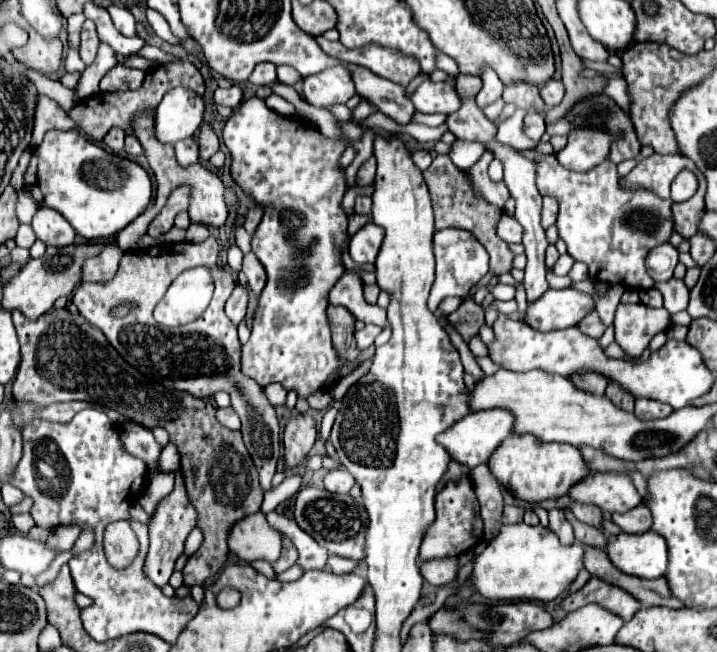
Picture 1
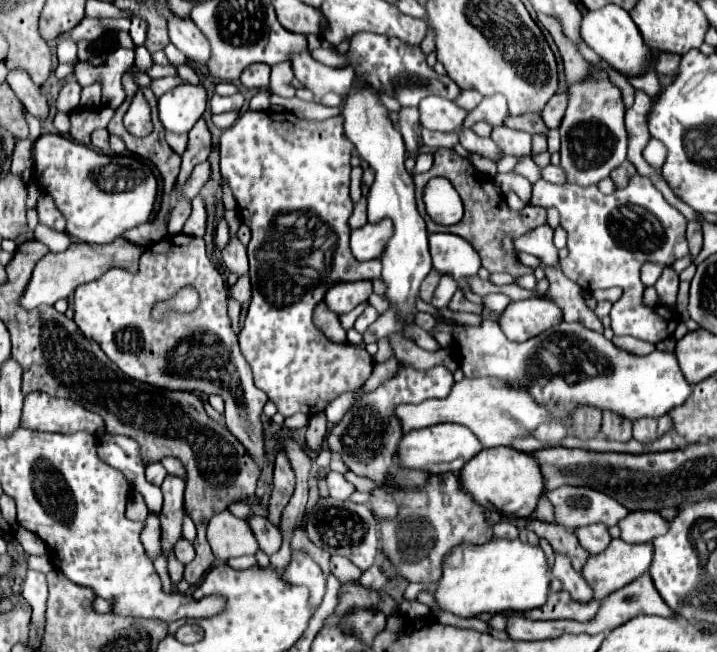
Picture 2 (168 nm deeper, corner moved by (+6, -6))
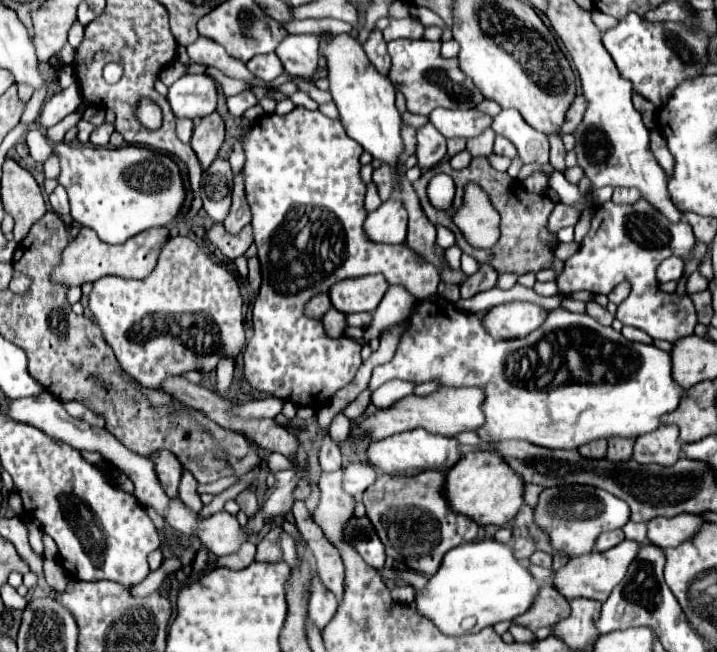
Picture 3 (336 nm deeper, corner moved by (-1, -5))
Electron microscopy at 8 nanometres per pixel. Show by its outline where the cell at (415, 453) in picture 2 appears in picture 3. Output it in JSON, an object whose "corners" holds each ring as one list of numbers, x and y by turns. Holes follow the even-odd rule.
{"corners":[[413,429,399,435,391,435,377,443,369,443,369,447,365,449,365,455,367,455,367,463,371,463,373,467,381,469,387,475,415,475,425,469,449,471,461,457,457,445,459,443,453,437,433,435,425,429]]}

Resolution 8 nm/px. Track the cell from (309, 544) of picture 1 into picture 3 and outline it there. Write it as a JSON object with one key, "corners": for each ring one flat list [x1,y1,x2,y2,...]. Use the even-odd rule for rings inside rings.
{"corners":[[315,575,313,585,311,585,311,601,309,601,309,619,317,625,317,629,323,629,335,615,337,611,337,599,327,591,319,577]]}

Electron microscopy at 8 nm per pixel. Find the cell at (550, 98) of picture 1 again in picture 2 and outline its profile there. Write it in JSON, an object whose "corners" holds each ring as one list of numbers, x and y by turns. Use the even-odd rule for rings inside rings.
{"corners":[[556,92,548,100,548,104,544,106,544,112,542,112,542,120,546,122,548,128,558,128,560,126,564,110,566,110,566,104,568,104,568,96,564,92]]}

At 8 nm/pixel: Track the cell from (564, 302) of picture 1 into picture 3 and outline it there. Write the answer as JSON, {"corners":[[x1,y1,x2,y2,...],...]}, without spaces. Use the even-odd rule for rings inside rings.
{"corners":[[511,301,489,309,483,317,483,327,495,339,513,339,535,331,545,317,547,311,535,303]]}

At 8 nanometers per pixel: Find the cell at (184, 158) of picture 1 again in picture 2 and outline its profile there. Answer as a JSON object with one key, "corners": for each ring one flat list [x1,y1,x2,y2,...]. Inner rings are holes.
{"corners":[[166,132,166,142,170,144,170,148,176,152,176,154,184,154,186,152,186,144,188,144,188,136,186,134,170,134]]}

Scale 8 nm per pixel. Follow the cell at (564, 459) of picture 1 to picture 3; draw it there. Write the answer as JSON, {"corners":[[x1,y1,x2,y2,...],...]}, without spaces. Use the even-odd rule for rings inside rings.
{"corners":[[473,451,463,455,463,459,455,463,455,469,447,473,445,491,451,509,459,511,459,515,467,515,469,519,475,519,475,523,479,523,481,527,509,525,509,521,523,505,523,479,491,451]]}

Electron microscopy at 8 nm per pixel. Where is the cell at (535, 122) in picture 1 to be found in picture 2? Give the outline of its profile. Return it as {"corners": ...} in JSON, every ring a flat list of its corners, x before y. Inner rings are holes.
{"corners":[[494,128,492,136,490,136,506,154,512,156,530,156,532,152,532,136,528,136,528,132,520,132,514,128]]}

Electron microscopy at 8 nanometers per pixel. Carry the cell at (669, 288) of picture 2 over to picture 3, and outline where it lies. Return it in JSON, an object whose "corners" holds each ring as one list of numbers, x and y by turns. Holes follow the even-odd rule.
{"corners":[[675,255,671,259,665,259,657,267,657,279,661,283,665,283,665,281,677,281,677,279,681,279,681,275,683,275,683,261,679,257,675,257]]}

